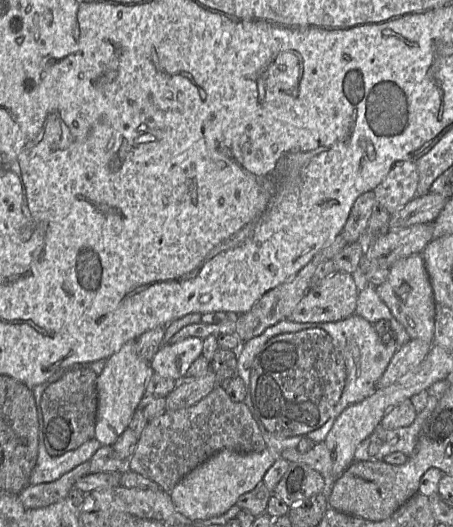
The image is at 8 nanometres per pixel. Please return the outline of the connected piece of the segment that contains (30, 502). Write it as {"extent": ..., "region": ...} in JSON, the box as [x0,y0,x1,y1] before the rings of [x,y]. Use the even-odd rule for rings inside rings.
{"extent":[19,460,91,510],"region":[[[89,460],[54,482],[28,486],[19,494],[20,502],[26,510],[43,508],[60,502],[68,496],[80,478],[91,473],[90,468]]]}

